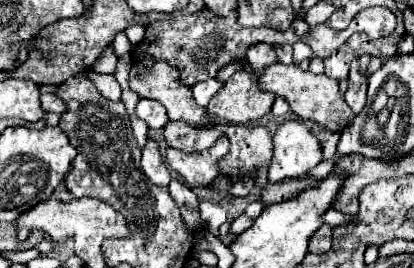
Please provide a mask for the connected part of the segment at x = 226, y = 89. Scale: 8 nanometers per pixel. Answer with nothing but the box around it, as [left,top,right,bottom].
[208,71,274,125]

